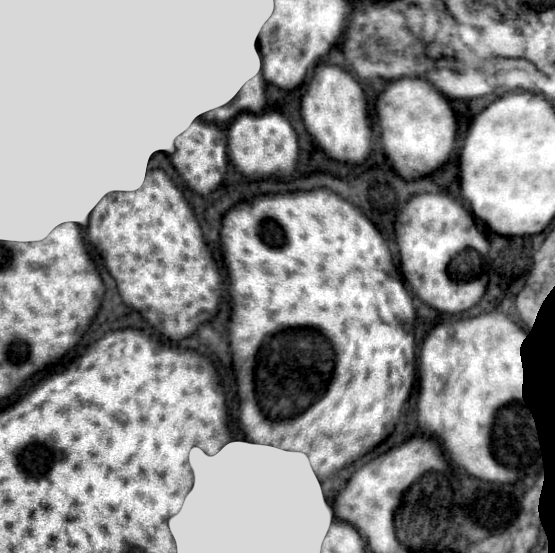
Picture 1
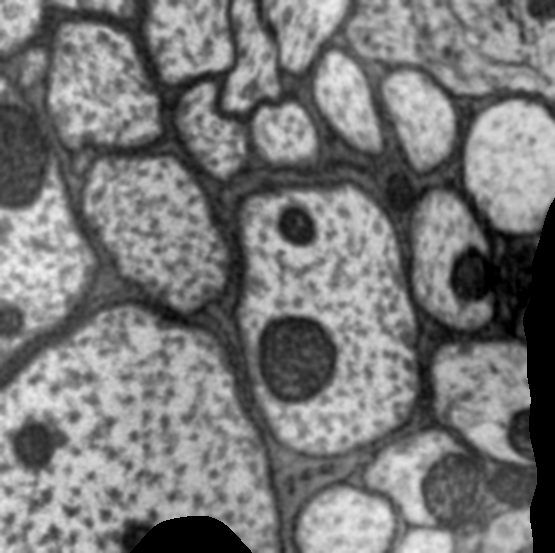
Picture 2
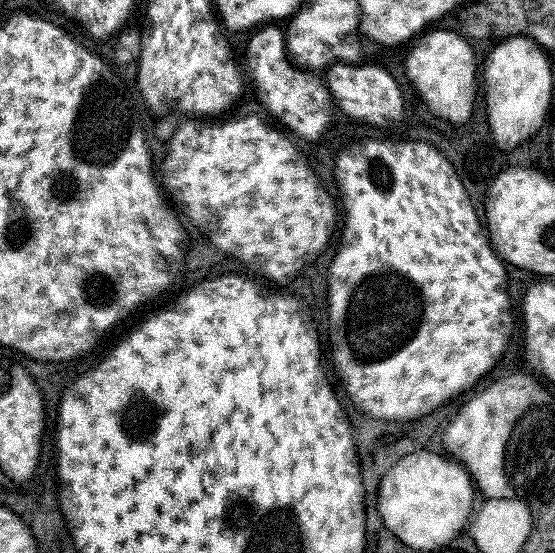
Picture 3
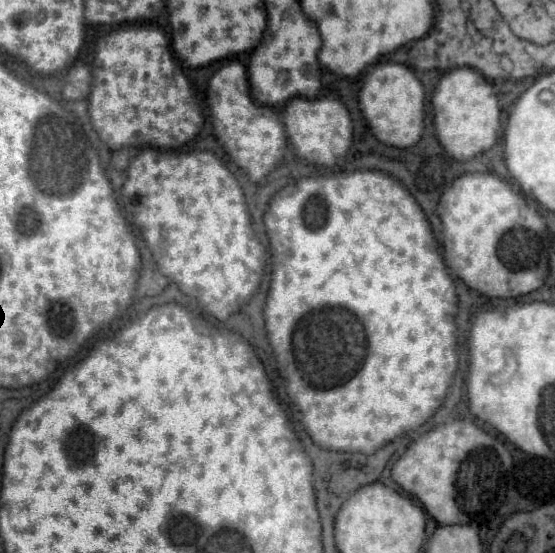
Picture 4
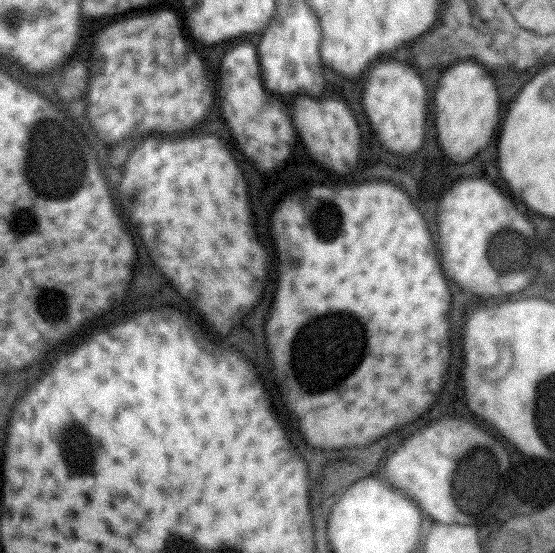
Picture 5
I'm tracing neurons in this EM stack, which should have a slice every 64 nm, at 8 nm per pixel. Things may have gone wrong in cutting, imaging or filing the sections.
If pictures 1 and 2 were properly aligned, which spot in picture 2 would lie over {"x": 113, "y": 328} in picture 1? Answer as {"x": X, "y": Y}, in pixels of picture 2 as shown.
{"x": 110, "y": 301}

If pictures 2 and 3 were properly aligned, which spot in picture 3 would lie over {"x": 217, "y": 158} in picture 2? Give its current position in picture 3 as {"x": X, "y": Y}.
{"x": 301, "y": 115}

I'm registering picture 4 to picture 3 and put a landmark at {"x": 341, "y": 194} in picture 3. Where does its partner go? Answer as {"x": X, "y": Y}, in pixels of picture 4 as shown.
{"x": 272, "y": 241}

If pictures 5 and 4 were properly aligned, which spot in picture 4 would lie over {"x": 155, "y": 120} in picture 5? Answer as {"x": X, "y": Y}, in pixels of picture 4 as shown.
{"x": 151, "y": 134}

